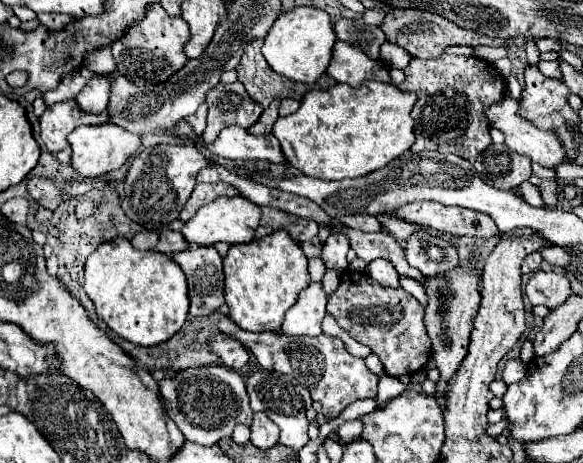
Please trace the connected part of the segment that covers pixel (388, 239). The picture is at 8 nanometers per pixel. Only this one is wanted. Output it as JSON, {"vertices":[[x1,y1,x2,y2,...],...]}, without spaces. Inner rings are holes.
{"vertices":[[329,226,329,230,345,234,349,238,349,246,367,264,371,260,375,260,375,258,385,258,385,260,389,260,393,264,393,268,399,272,399,276,413,278,421,286,425,286,425,276,419,270,413,270,413,266,407,264,403,248,397,244,397,240,389,232,379,230,379,232,373,232,373,234,365,234,361,230,353,230,353,228,345,228,345,226,339,228,339,230,333,228,333,226]]}

